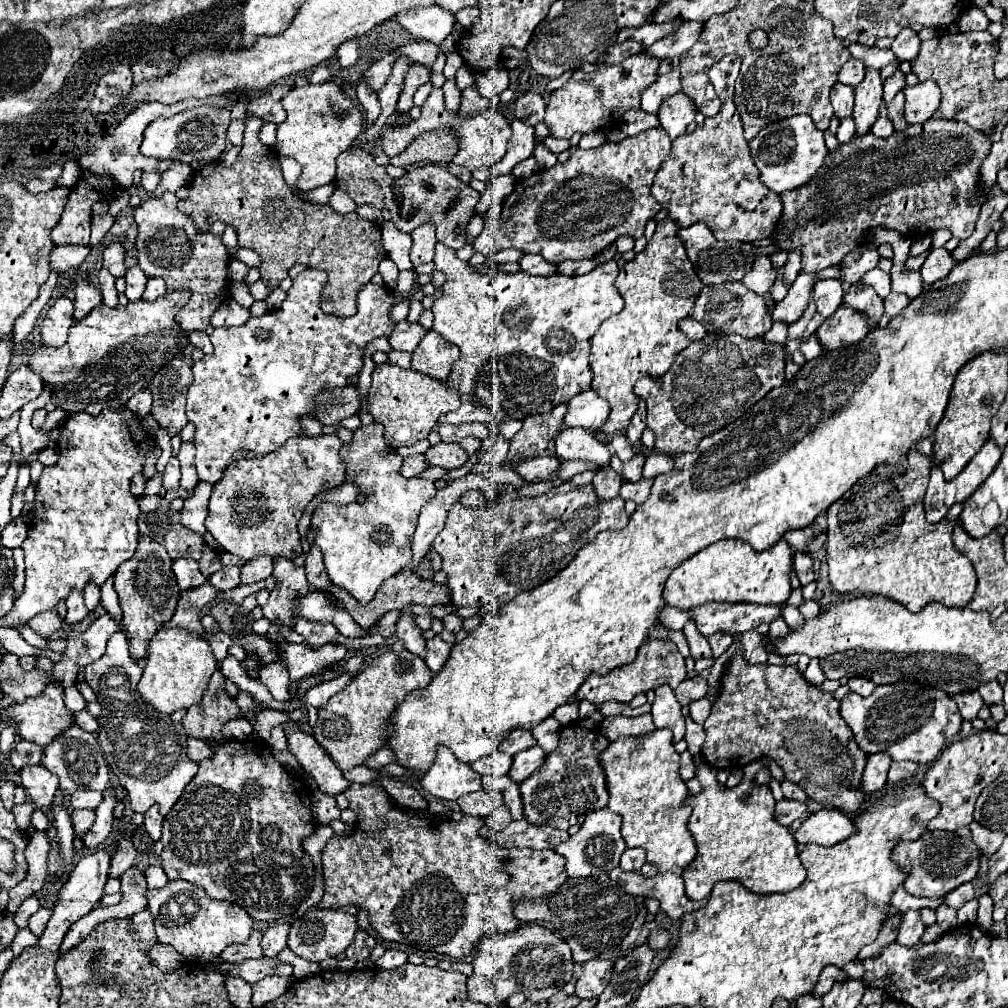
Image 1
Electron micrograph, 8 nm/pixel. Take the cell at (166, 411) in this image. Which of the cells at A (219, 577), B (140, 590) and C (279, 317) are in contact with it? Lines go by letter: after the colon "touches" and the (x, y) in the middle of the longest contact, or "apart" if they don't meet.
A: apart
B: apart
C: touches (186, 392)

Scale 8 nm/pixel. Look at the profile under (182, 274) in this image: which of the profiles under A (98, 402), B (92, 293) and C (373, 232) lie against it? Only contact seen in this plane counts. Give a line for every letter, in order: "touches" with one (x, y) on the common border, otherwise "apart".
A: touches (181, 307)
B: apart
C: touches (192, 217)

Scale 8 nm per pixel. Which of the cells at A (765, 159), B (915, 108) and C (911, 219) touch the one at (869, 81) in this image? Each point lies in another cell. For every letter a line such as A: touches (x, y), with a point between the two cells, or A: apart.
A: apart
B: apart
C: touches (862, 135)

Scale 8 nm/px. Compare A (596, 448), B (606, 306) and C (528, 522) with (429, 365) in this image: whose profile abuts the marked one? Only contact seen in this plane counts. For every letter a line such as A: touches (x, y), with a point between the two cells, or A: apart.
A: apart
B: touches (453, 344)
C: apart

